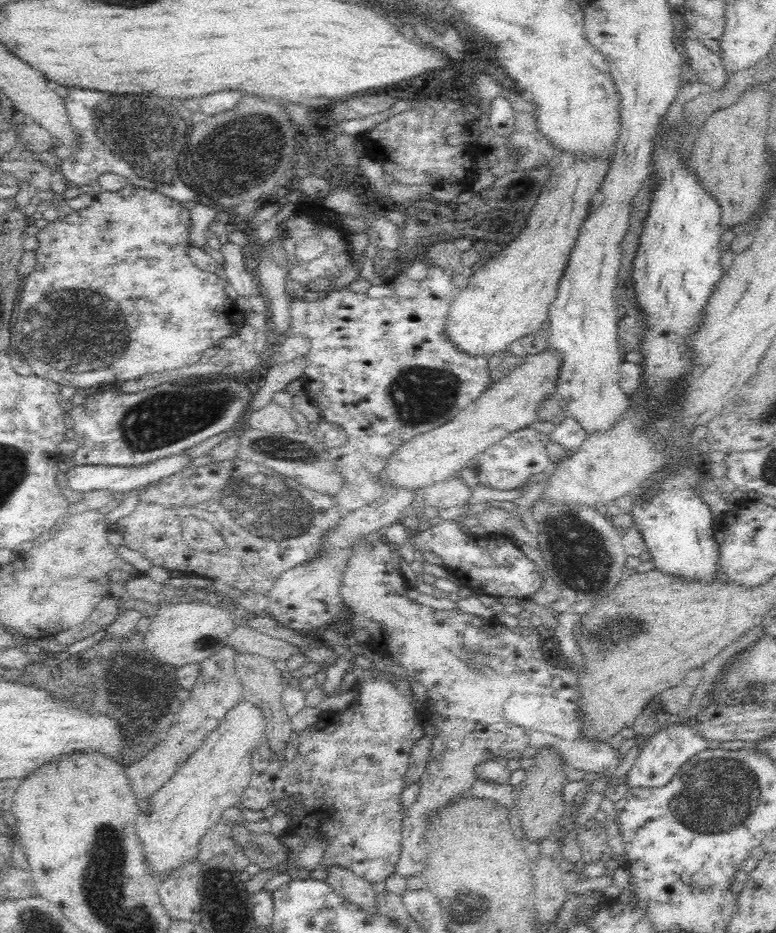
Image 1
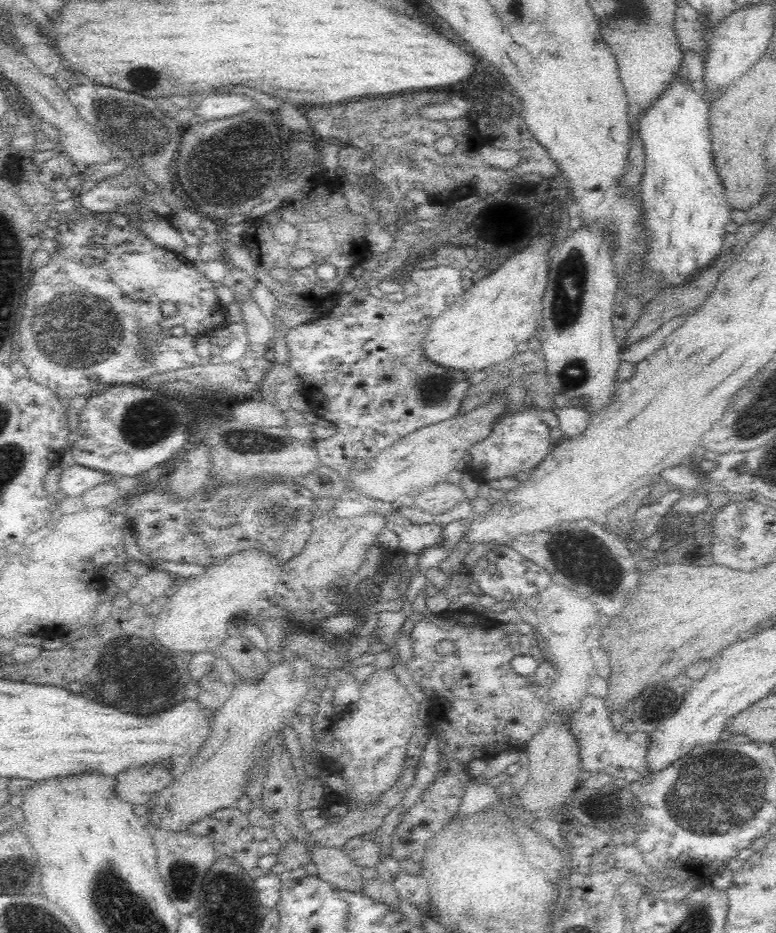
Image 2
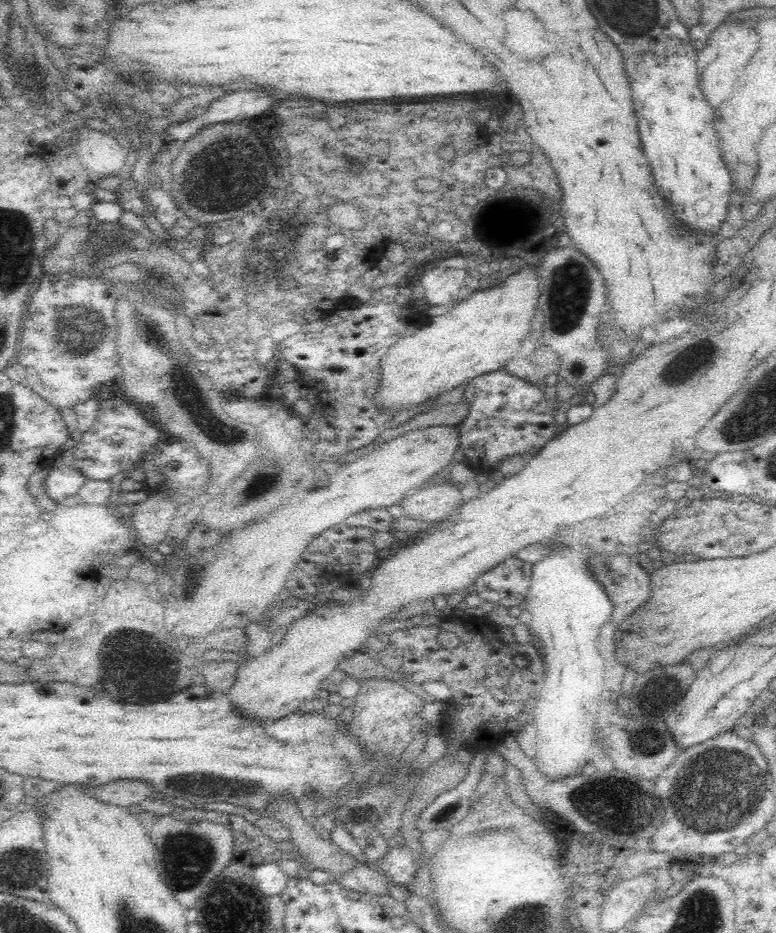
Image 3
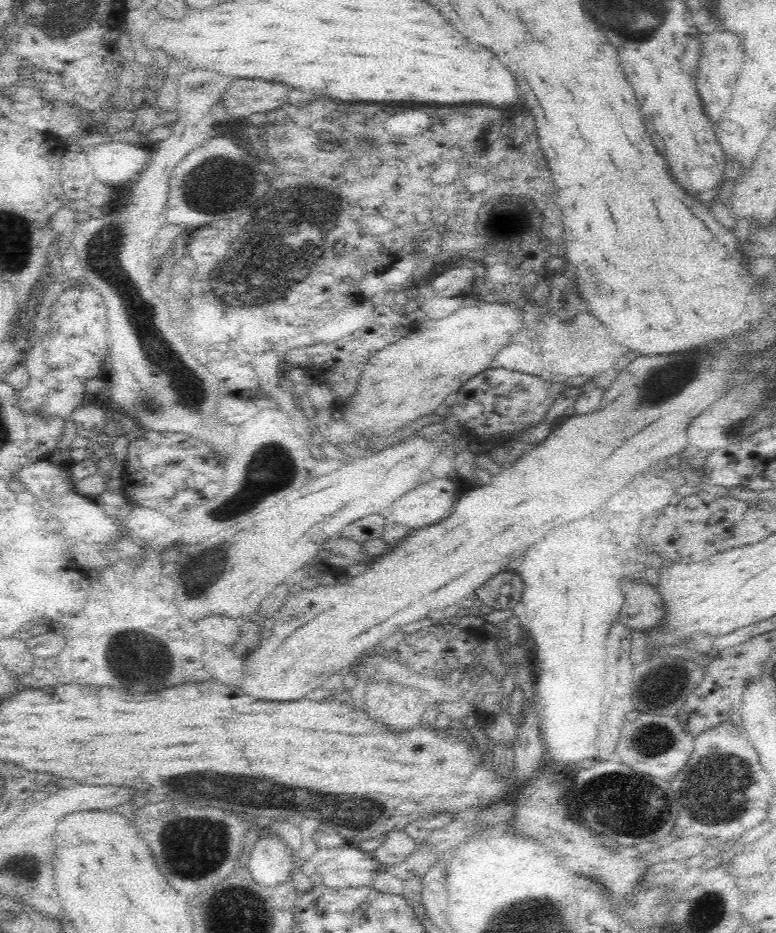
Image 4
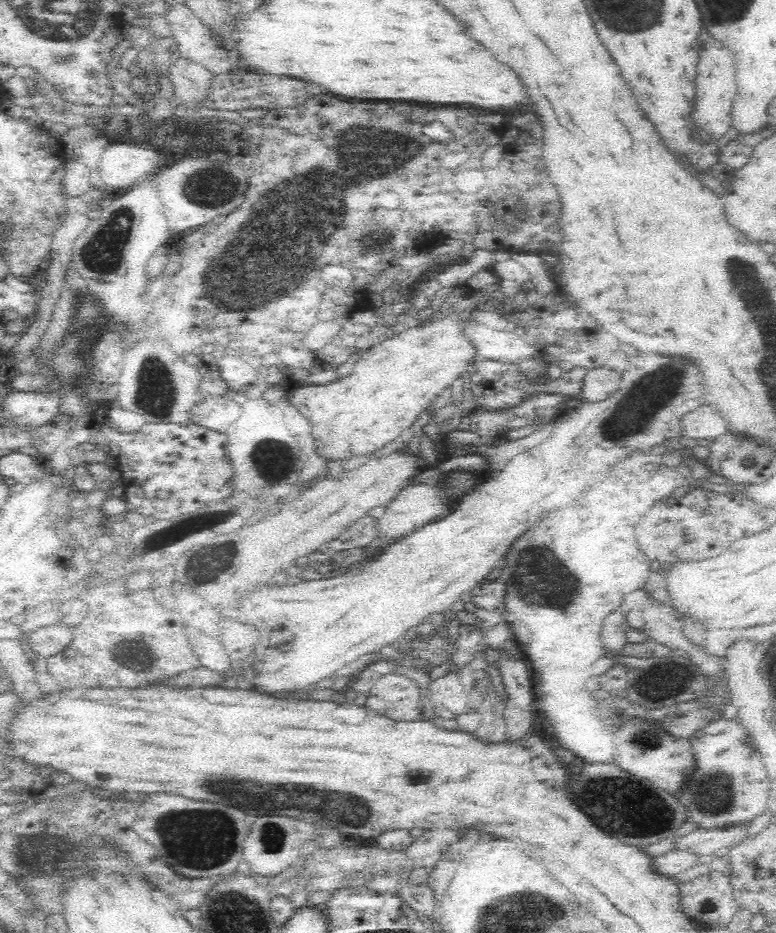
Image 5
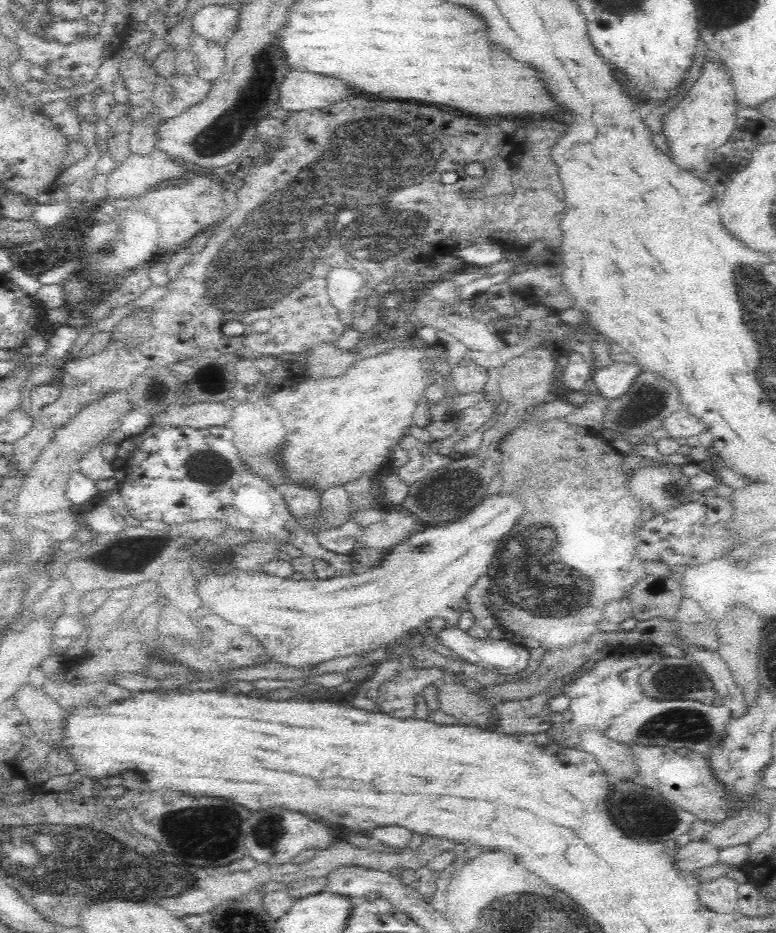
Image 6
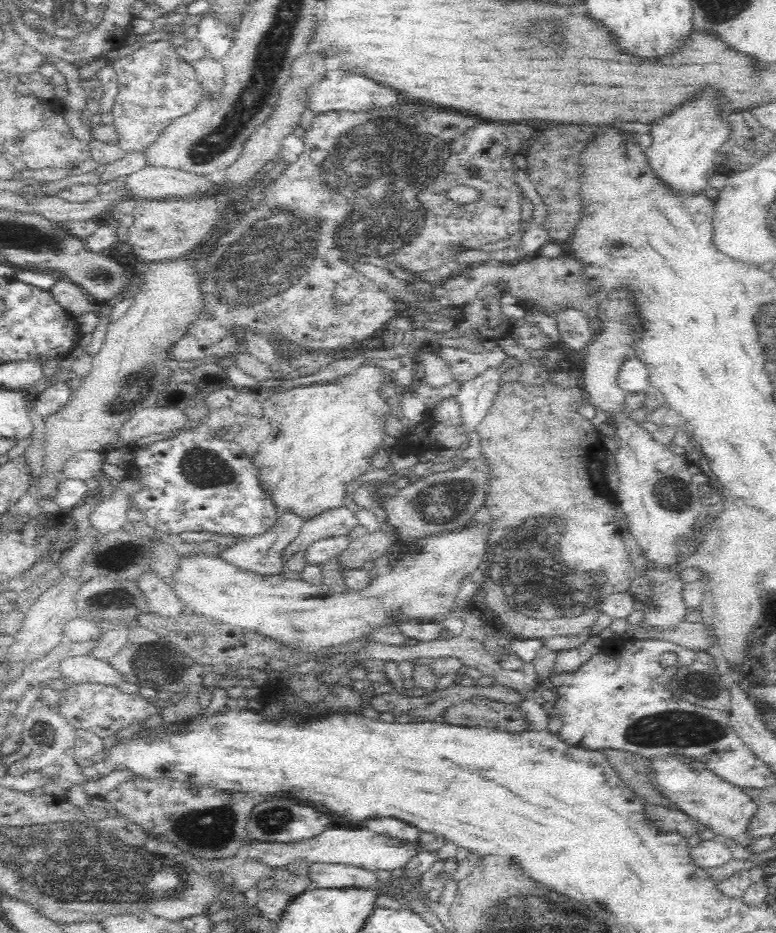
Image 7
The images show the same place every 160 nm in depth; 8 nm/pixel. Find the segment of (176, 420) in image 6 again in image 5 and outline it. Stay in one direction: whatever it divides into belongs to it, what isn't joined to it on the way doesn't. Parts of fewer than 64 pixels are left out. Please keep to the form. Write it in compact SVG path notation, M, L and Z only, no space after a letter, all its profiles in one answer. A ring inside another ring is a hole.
M214 394L196 408L192 408L192 421L216 432L226 432L234 416L239 413L239 401L235 396Z

